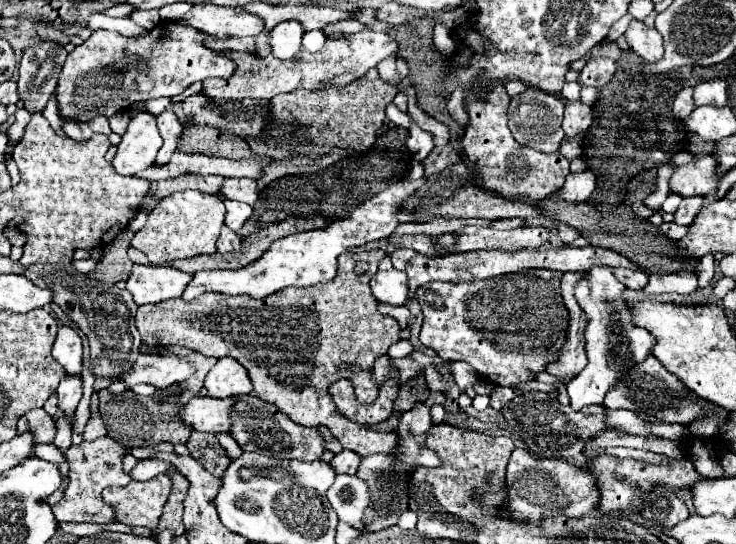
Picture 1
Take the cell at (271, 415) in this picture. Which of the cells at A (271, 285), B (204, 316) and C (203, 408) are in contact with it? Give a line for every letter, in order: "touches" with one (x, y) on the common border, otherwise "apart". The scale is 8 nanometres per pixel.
A: apart
B: touches (282, 412)
C: touches (230, 413)

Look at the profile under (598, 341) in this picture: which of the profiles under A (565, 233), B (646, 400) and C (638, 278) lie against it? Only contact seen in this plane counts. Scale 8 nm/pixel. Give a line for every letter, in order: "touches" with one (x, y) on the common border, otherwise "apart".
A: apart
B: touches (621, 374)
C: touches (618, 279)

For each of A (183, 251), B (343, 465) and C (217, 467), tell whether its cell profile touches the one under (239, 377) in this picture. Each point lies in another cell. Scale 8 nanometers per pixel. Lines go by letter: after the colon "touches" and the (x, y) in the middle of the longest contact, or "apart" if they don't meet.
A: apart
B: apart
C: apart

